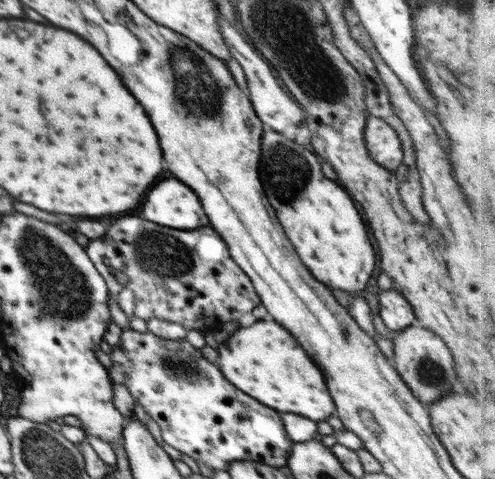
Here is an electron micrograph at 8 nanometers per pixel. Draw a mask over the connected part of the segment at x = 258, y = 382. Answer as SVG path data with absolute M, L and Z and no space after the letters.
M256 320L252 326L239 326L234 334L230 332L226 342L217 351L220 352L218 367L224 378L262 404L278 412L306 416L314 422L326 420L334 414L336 408L328 394L322 372L314 366L314 362L292 338L292 334L286 332L276 321Z

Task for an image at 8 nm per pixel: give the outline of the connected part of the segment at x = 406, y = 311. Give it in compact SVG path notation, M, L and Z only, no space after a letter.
M397 290L380 291L380 319L386 328L395 334L417 323L412 306Z

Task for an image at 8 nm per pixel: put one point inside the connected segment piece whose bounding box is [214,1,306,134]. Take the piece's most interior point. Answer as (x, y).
(274, 107)

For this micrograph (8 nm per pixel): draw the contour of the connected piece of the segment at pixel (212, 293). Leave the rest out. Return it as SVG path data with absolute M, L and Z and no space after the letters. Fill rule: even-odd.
M128 216L116 220L102 236L102 240L92 240L86 246L86 255L104 278L109 294L129 318L136 317L146 322L150 319L162 319L181 324L187 331L199 330L208 333L216 322L227 325L262 304L250 278L230 257L228 246L214 230L170 230L138 216ZM119 272L127 276L126 285L118 283Z

